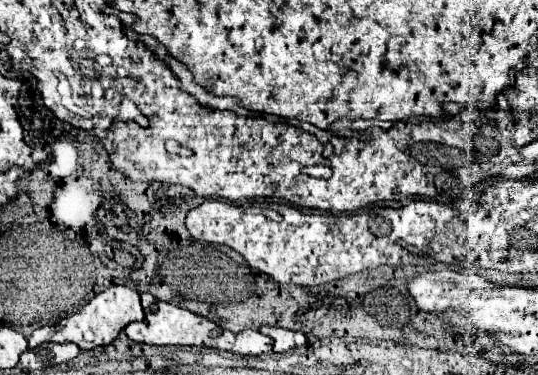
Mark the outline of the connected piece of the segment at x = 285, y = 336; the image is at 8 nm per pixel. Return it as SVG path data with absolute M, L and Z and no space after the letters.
M260 327L260 333L274 339L274 351L276 353L282 353L282 351L288 351L288 349L294 349L294 347L300 347L306 343L304 333L288 331L282 327Z

